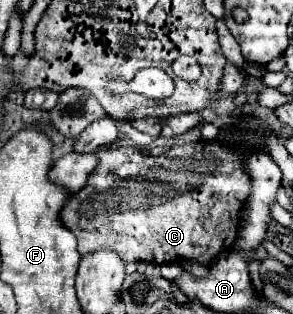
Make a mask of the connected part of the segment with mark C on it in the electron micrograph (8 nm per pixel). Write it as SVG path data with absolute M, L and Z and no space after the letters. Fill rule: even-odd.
M221 145L209 147L215 159L213 173L197 173L197 171L167 171L167 169L135 169L135 171L119 171L115 173L105 187L91 187L85 185L79 193L73 193L69 201L63 205L59 217L63 225L75 233L77 237L77 251L81 255L93 253L97 249L113 249L121 253L125 263L129 261L145 261L145 263L171 263L175 259L195 259L199 263L211 263L215 255L229 249L237 237L239 225L239 211L247 193L251 189L251 179L241 169L245 157L239 153L231 153ZM143 183L149 183L147 189Z

